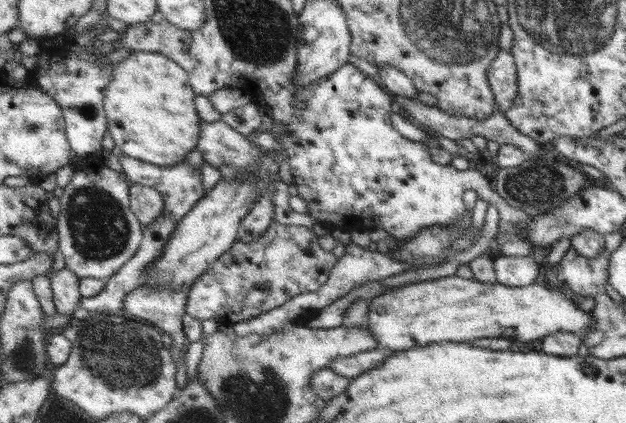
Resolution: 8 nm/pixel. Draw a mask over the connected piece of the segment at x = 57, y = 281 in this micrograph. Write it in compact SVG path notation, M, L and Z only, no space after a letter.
M67 266L55 272L51 278L57 311L64 316L72 316L83 298L81 278Z

